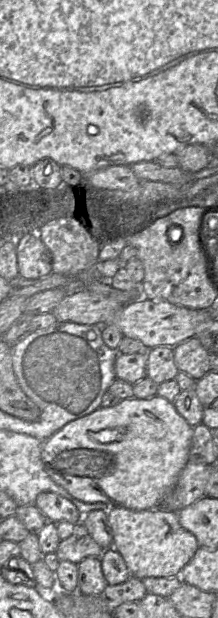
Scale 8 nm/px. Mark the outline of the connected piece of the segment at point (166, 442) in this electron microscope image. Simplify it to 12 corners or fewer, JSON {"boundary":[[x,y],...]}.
{"boundary":[[159,395],[66,424],[42,443],[76,499],[157,508],[193,427]]}

